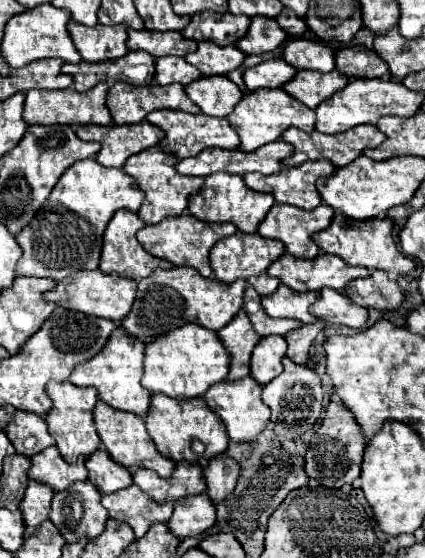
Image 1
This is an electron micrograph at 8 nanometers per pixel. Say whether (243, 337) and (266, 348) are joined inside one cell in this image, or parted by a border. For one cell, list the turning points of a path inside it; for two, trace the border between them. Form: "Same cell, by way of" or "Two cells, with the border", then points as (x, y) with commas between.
Two cells, with the border (249, 377), (252, 352), (254, 351), (256, 344), (258, 344), (258, 342), (260, 341), (260, 337)

